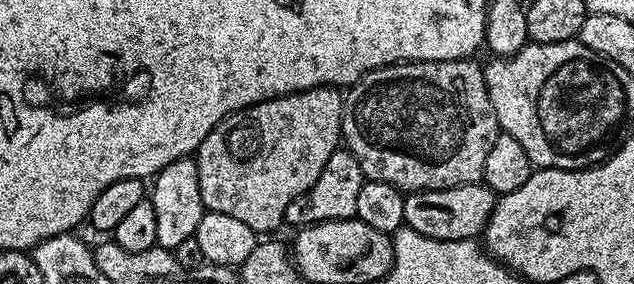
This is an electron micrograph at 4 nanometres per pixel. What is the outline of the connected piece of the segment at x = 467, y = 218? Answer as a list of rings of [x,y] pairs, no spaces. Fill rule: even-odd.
[[[463,184],[442,190],[426,190],[405,195],[404,221],[407,227],[418,234],[426,234],[426,238],[439,240],[471,240],[483,233],[488,224],[490,214],[494,210],[497,193],[487,184]]]

